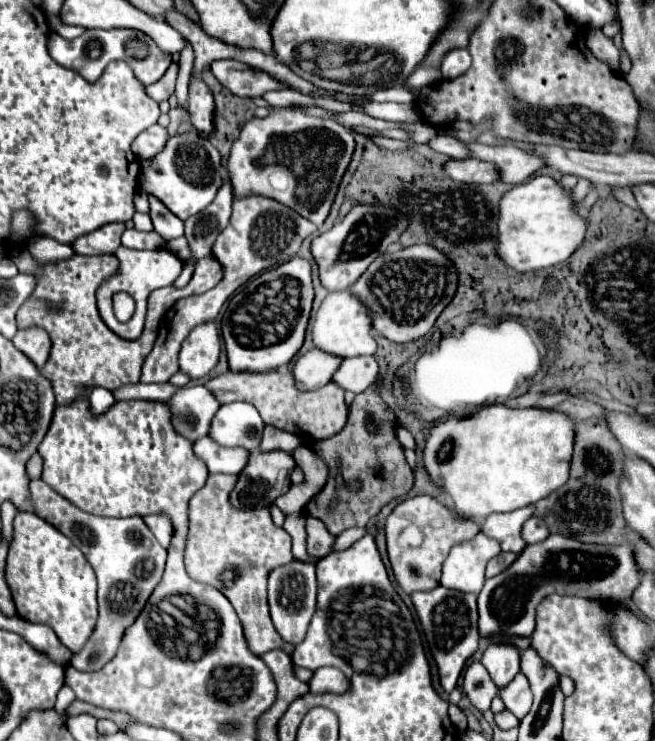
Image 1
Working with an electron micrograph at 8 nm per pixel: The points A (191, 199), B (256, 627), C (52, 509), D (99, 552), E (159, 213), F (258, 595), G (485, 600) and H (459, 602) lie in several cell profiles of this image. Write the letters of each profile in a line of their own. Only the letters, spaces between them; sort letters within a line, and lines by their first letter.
A
B F
C D
E
G
H

